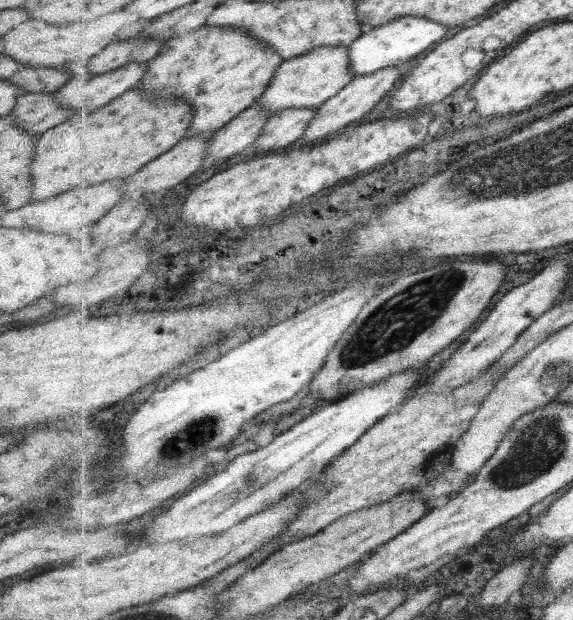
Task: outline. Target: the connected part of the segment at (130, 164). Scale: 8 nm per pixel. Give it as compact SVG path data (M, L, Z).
M132 89L114 99L110 104L97 108L92 112L75 112L66 119L50 128L50 132L41 132L37 136L38 146L34 151L34 162L29 166L32 174L32 198L42 200L54 194L66 192L74 186L96 186L104 180L114 178L128 178L146 167L151 160L159 159L165 152L174 148L182 139L187 137L188 127L191 126L195 108L184 100L172 100L168 94L167 100L160 100L158 96L150 98L144 91Z

